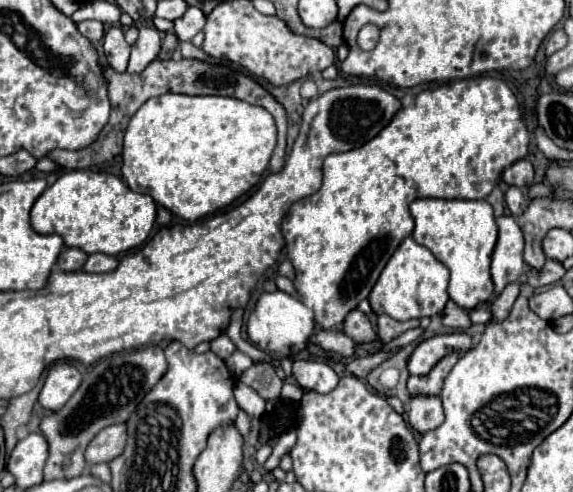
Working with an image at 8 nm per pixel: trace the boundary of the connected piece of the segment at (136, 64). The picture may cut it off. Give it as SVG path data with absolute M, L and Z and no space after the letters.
M140 26L140 36L132 46L132 56L128 64L128 72L142 72L152 60L156 60L160 52L160 32L152 26Z

